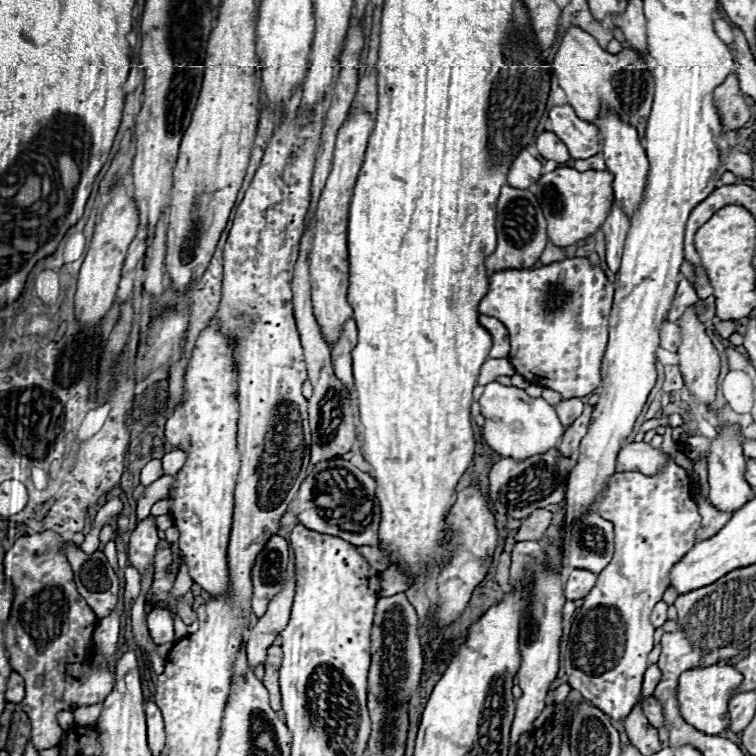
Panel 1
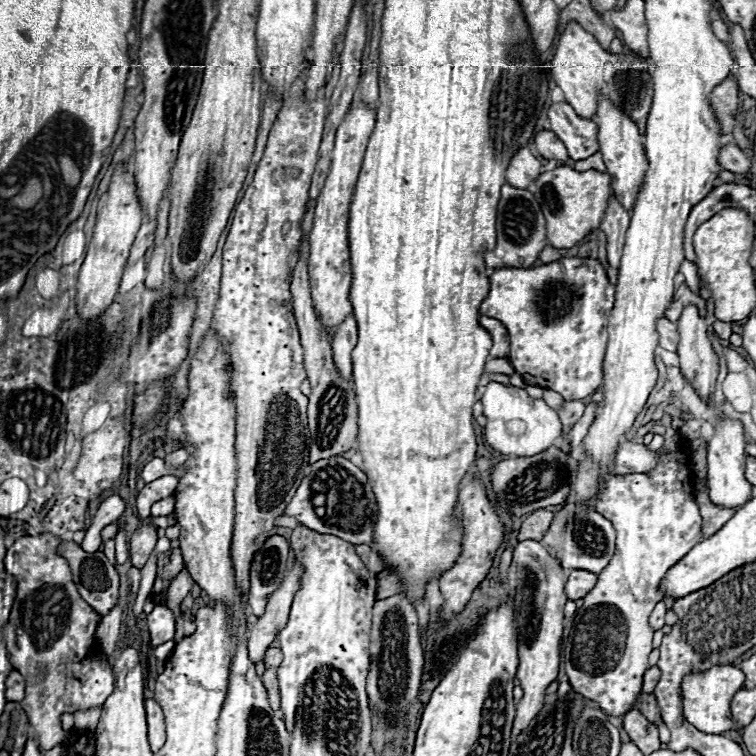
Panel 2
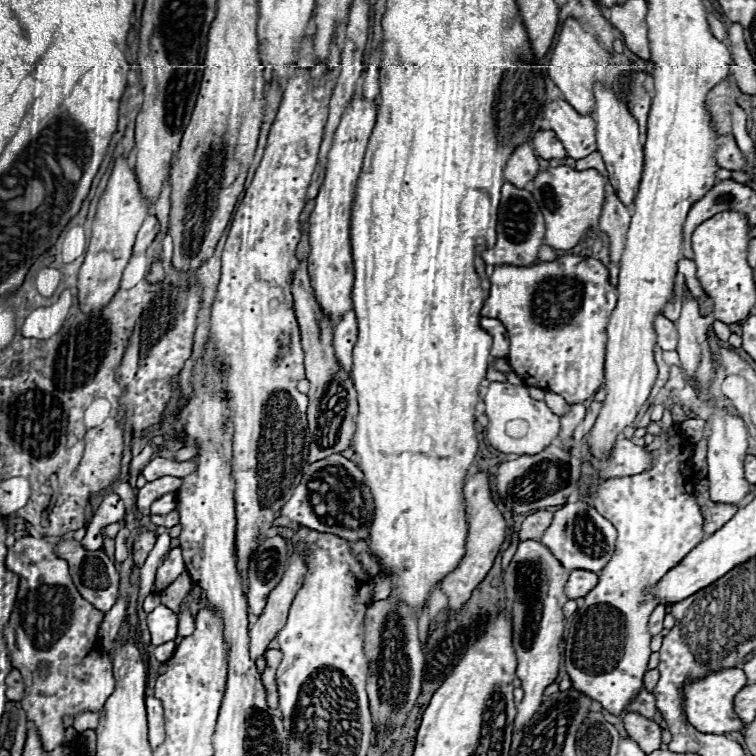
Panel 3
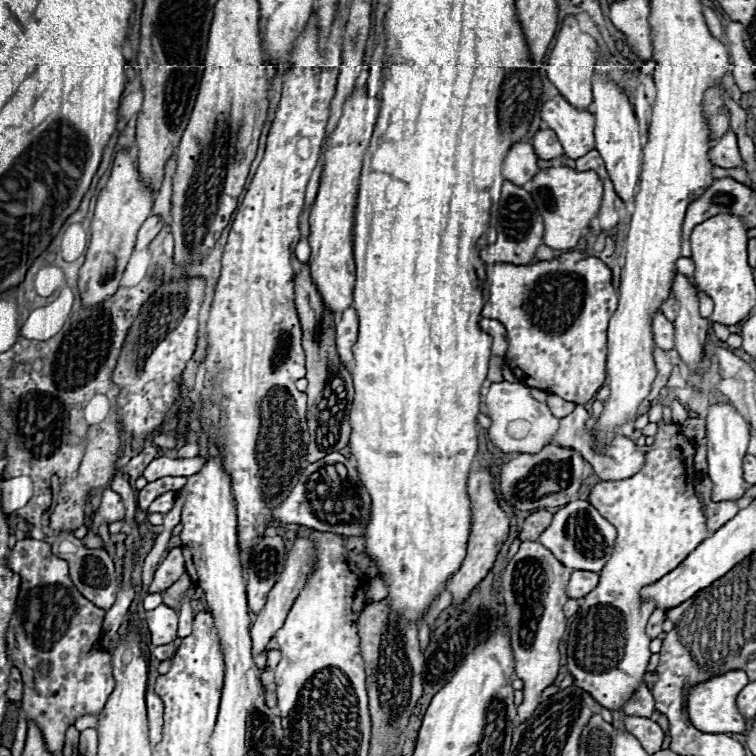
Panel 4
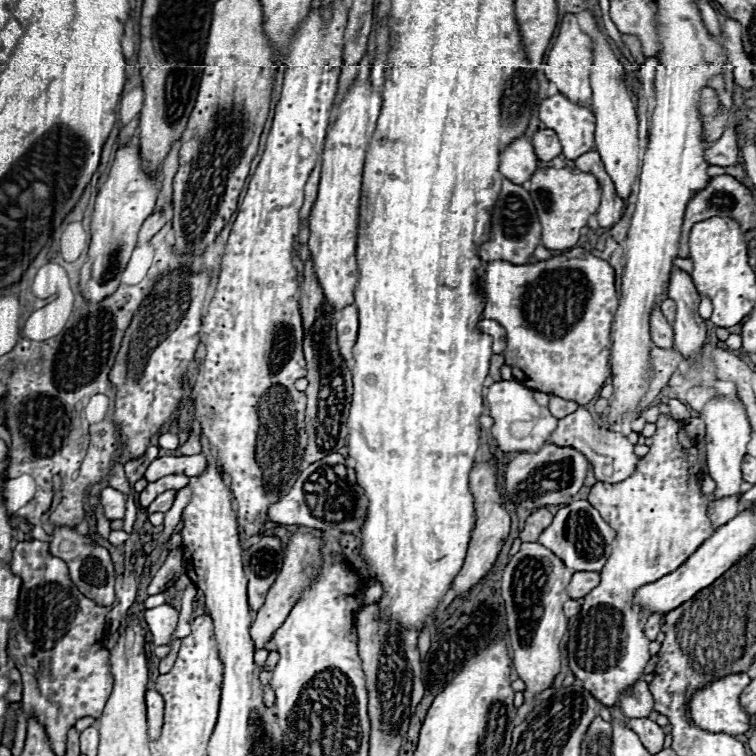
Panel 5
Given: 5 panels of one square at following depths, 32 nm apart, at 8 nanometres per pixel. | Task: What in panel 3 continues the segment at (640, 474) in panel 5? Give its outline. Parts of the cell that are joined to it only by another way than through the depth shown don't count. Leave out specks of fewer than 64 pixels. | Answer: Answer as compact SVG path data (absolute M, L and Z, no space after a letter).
M676 426L662 428L658 436L662 438L662 444L660 448L650 452L650 468L634 476L604 480L590 494L590 504L594 504L594 508L616 526L618 538L610 562L600 572L598 586L584 596L584 604L576 612L576 644L572 644L572 650L566 654L566 670L572 678L574 688L600 702L602 708L610 714L622 714L626 710L626 704L630 704L630 700L634 700L634 696L642 688L642 676L648 670L648 658L652 654L648 618L658 600L650 594L646 596L644 588L654 586L670 568L674 568L694 546L698 546L706 538L702 530L704 516L694 496L694 448L680 436Z

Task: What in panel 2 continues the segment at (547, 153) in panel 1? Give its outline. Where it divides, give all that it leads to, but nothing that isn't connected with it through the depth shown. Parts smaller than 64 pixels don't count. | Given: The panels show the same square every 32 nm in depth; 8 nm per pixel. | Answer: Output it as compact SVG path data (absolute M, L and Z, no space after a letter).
M542 130L534 136L534 144L536 144L536 150L542 158L546 160L568 160L568 152L566 152L566 146L556 138L554 132L548 132L548 130Z

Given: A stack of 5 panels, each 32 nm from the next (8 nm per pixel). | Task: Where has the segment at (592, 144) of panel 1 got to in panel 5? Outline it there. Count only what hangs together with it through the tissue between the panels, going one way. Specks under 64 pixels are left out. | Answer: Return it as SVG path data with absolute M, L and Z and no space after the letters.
M558 92L540 102L538 116L548 128L556 130L568 160L576 160L594 148L594 114L588 106L580 106Z

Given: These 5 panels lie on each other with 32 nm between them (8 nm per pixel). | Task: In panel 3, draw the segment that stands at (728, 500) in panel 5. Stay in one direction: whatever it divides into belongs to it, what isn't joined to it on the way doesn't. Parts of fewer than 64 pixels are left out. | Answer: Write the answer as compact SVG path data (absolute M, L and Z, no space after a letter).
M700 494L698 502L702 508L702 516L704 516L704 532L708 536L714 534L718 528L722 528L722 524L726 524L726 520L730 520L738 512L736 504L712 502L706 494Z

